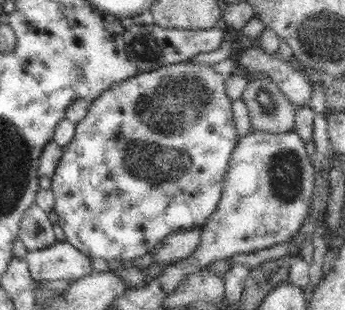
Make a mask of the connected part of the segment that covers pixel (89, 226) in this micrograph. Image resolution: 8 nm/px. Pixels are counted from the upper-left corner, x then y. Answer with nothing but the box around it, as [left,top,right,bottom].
[51,60,236,263]

